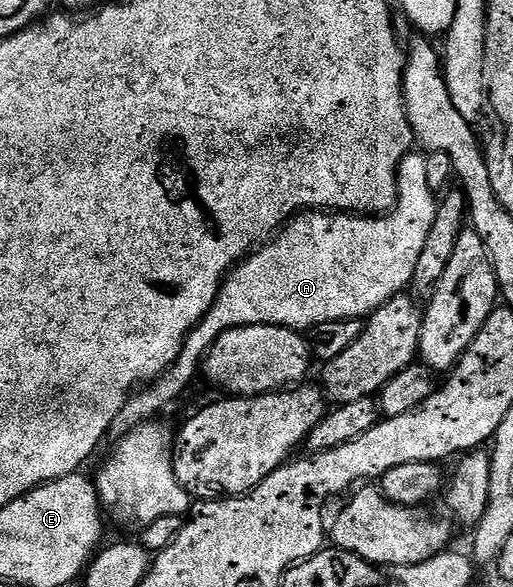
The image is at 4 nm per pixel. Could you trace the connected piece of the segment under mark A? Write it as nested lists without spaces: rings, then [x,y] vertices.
[[[412,152],[407,154],[401,160],[399,165],[399,199],[395,201],[392,210],[388,210],[382,216],[364,216],[362,214],[349,214],[346,212],[324,212],[322,210],[308,210],[300,212],[280,229],[279,233],[274,235],[270,240],[262,243],[258,248],[251,251],[226,278],[223,279],[223,286],[219,290],[219,295],[215,303],[209,308],[209,312],[205,315],[197,325],[189,332],[189,336],[183,345],[183,351],[177,356],[177,360],[168,370],[150,383],[146,388],[140,389],[126,404],[125,408],[121,408],[121,412],[117,412],[117,420],[113,420],[113,424],[109,428],[107,438],[118,440],[128,434],[130,430],[134,430],[136,426],[154,419],[155,412],[159,412],[166,408],[170,402],[175,402],[183,394],[183,389],[194,380],[195,374],[200,373],[203,357],[209,352],[209,348],[217,340],[217,336],[221,336],[223,330],[228,330],[231,326],[252,326],[253,324],[269,324],[270,326],[288,326],[291,330],[307,332],[312,327],[319,324],[325,324],[329,321],[343,321],[346,318],[366,319],[377,308],[381,308],[391,298],[396,298],[398,294],[404,293],[411,286],[411,277],[415,274],[417,260],[421,260],[421,251],[425,249],[425,240],[429,240],[429,232],[433,232],[435,221],[439,215],[439,202],[437,201],[437,192],[433,188],[429,188],[429,164],[427,163],[427,154],[423,152]]]

